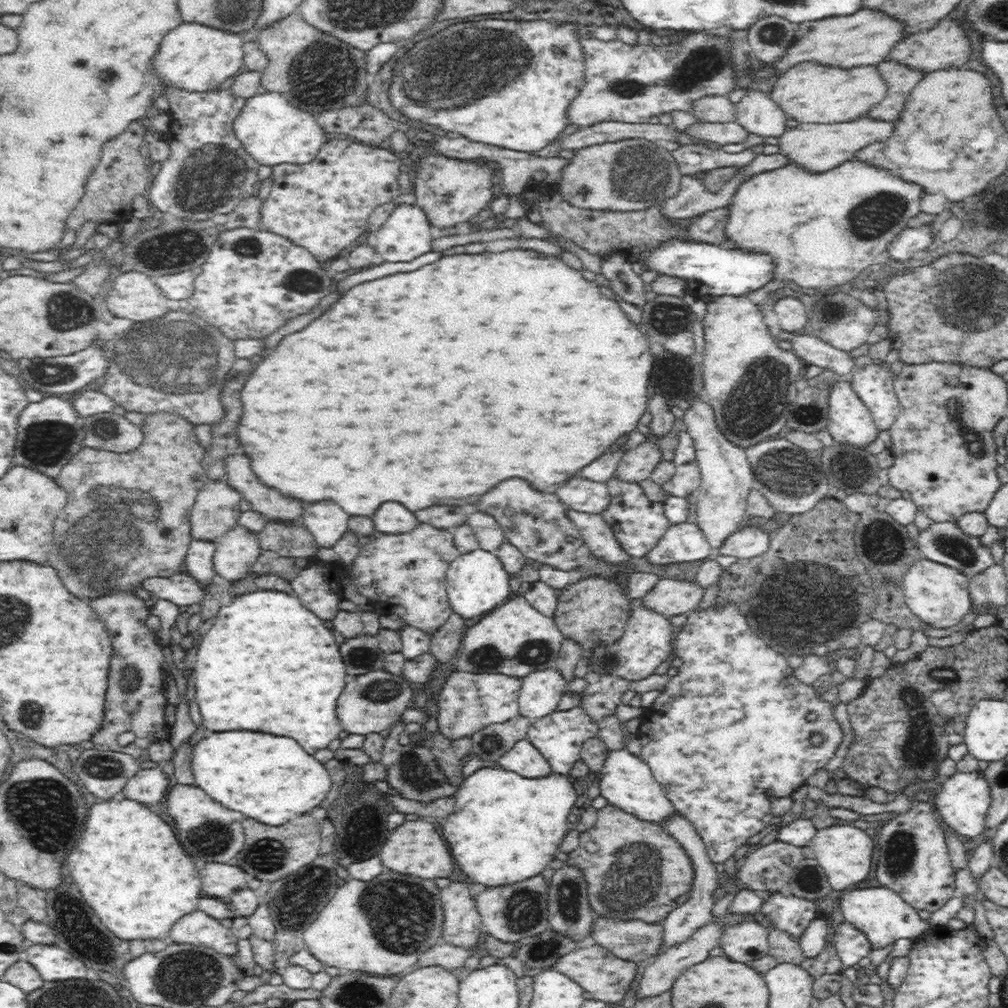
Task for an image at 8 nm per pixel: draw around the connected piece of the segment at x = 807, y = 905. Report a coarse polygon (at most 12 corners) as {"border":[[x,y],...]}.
{"border":[[765,894],[762,914],[796,940],[822,916],[818,903]]}

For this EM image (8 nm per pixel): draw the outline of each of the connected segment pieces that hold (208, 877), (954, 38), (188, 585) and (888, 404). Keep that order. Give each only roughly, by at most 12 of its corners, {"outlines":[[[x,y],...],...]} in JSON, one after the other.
{"outlines":[[[231,862],[206,863],[202,890],[216,899],[252,878]],[[942,19],[893,45],[884,61],[924,75],[960,69],[970,41]],[[186,573],[146,578],[155,600],[198,604],[206,593]],[[886,364],[861,368],[850,381],[878,431],[900,414]]]}

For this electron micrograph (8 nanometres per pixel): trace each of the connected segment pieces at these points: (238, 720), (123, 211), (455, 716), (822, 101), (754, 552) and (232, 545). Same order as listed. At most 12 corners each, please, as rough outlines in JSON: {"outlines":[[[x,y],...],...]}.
{"outlines":[[[284,592],[220,608],[196,664],[212,732],[342,732],[340,648]],[[145,123],[108,140],[64,230],[121,226],[154,176]],[[452,672],[440,733],[471,736],[519,714],[522,678]],[[804,62],[768,97],[788,119],[860,119],[886,96],[874,66]],[[742,525],[715,553],[738,559],[763,556],[770,535]],[[238,524],[214,543],[214,571],[246,578],[261,554]]]}

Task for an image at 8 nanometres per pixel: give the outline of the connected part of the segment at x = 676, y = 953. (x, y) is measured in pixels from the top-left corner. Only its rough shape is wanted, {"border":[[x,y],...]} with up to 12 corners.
{"border":[[710,922],[660,951],[644,969],[640,997],[671,990],[710,957],[724,927]]}

